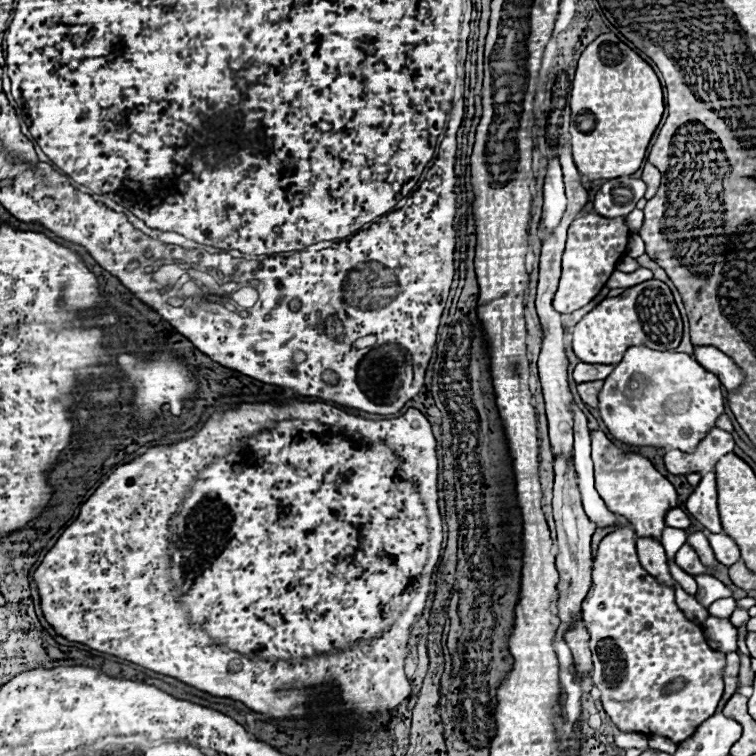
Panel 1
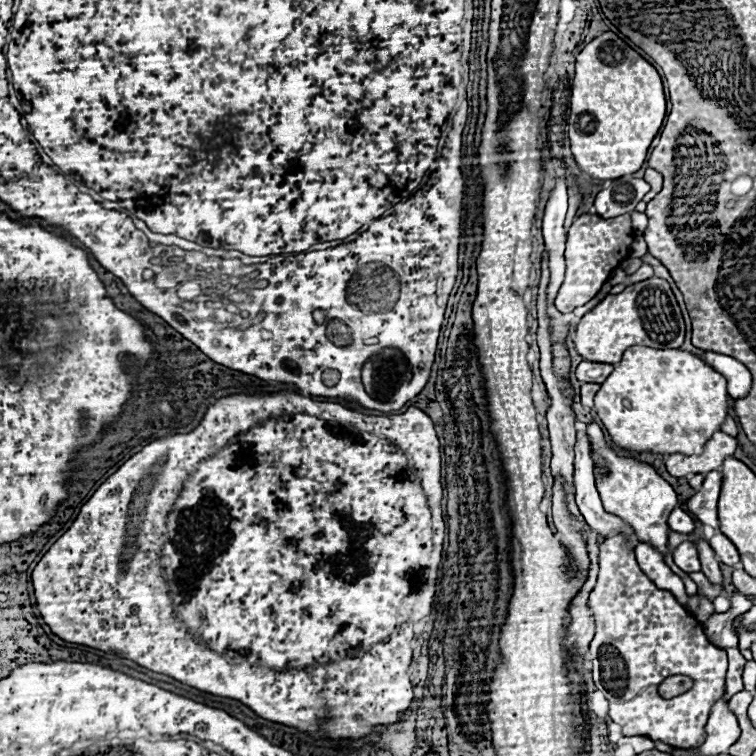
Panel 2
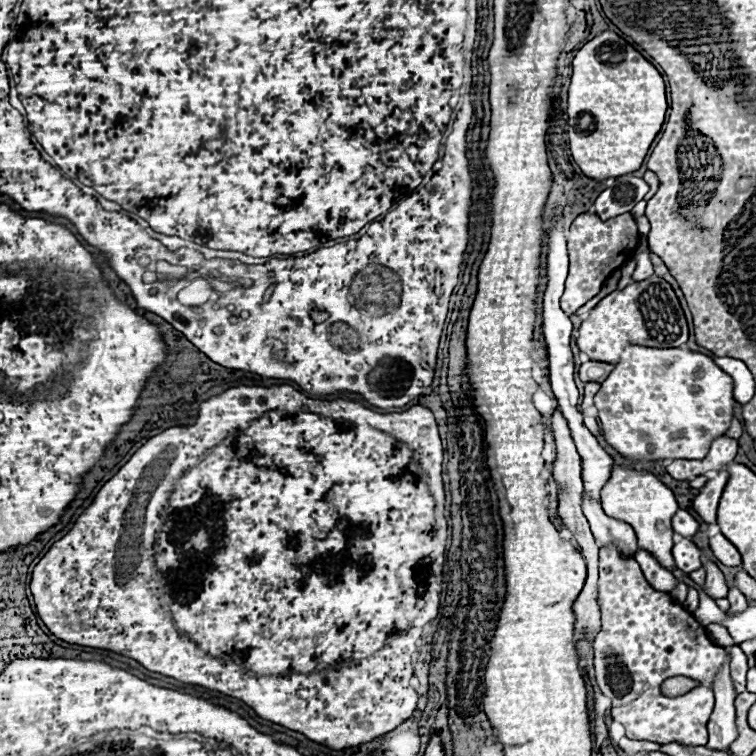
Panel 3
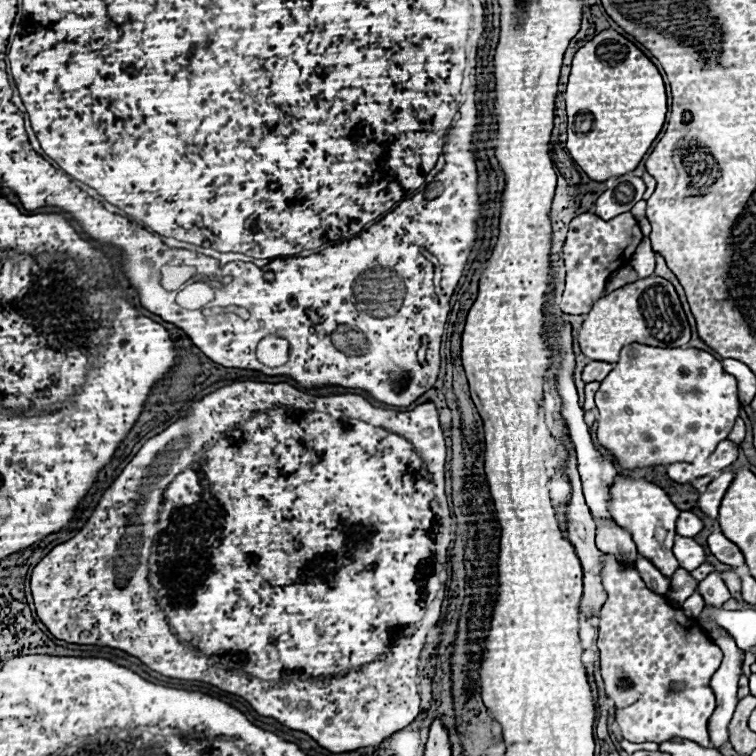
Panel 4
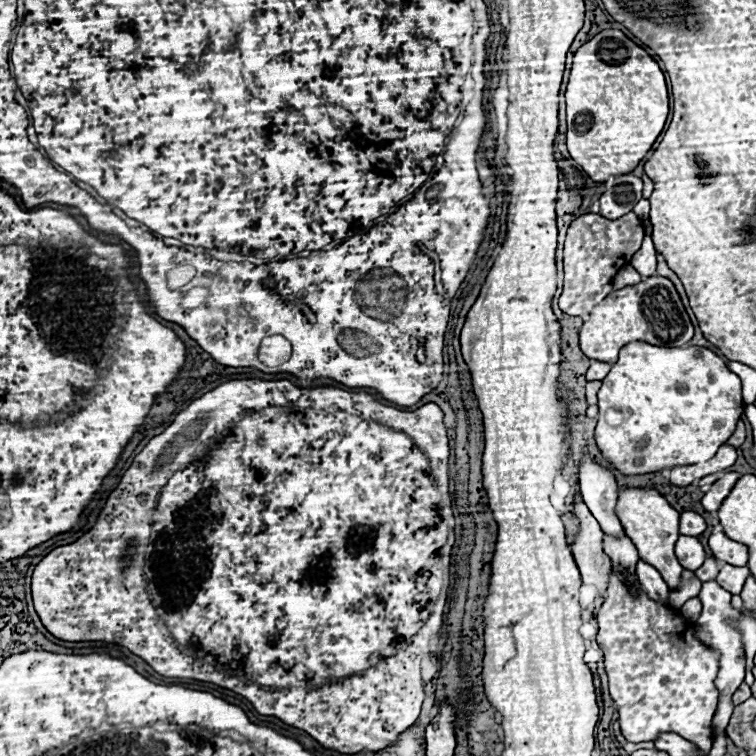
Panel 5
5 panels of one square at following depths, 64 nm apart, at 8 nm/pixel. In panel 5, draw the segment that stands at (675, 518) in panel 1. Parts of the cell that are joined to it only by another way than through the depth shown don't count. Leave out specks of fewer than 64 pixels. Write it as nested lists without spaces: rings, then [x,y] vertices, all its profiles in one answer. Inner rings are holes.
[[[682,512],[680,514],[680,534],[686,534],[686,536],[698,536],[706,530],[706,522],[700,514],[696,512]]]

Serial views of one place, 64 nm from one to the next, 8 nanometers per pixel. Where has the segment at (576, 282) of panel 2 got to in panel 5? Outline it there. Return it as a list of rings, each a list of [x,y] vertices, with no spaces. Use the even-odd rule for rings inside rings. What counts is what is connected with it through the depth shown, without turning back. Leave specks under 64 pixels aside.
[[[628,212],[626,216],[620,216],[618,220],[606,220],[600,214],[582,214],[578,216],[570,226],[564,242],[564,290],[560,294],[560,310],[570,316],[584,316],[588,314],[596,304],[600,304],[614,288],[612,280],[616,272],[630,264],[632,254],[640,248],[640,242],[644,238],[642,224],[634,212]]]

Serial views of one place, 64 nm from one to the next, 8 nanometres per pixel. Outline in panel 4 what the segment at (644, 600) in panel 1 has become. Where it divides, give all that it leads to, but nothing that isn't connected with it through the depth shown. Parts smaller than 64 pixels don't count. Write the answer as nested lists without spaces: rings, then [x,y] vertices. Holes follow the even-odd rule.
[[[604,554],[602,586],[608,598],[600,614],[600,674],[608,698],[612,698],[616,704],[616,722],[620,724],[624,738],[630,742],[656,744],[662,744],[662,740],[670,738],[682,738],[708,748],[710,740],[706,726],[716,708],[714,692],[712,688],[708,688],[708,684],[722,662],[722,650],[716,644],[710,644],[706,636],[702,636],[702,628],[698,628],[698,622],[684,616],[682,608],[670,604],[666,596],[646,588],[634,566],[622,566],[610,554]],[[672,684],[680,684],[680,690],[674,692],[670,688]]]

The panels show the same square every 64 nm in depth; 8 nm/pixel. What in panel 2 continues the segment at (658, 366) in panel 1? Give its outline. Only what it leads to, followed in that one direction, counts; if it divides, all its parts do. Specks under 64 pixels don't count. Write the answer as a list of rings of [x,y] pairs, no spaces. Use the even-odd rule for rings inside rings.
[[[632,346],[602,382],[594,404],[612,440],[630,452],[700,454],[728,414],[726,378],[684,350]]]

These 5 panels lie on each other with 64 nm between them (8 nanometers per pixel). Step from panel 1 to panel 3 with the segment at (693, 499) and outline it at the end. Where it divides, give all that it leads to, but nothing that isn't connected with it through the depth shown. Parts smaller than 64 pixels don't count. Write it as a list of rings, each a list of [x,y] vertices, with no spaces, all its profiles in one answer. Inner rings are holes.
[[[726,470],[718,472],[714,478],[710,478],[704,484],[704,488],[700,490],[700,494],[692,502],[692,508],[700,514],[700,518],[706,524],[716,524],[716,508],[718,508],[718,500],[722,496],[726,480],[728,480],[728,472]]]

